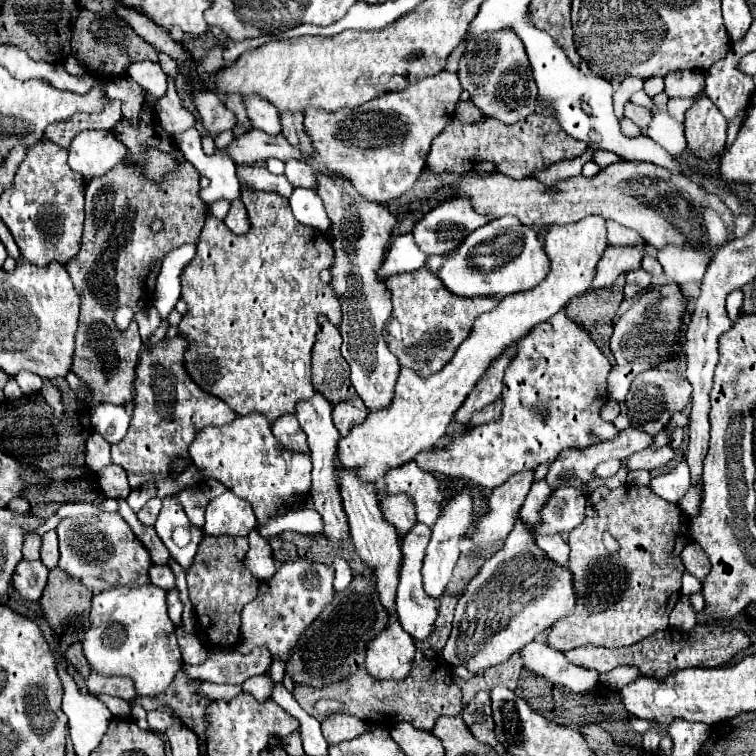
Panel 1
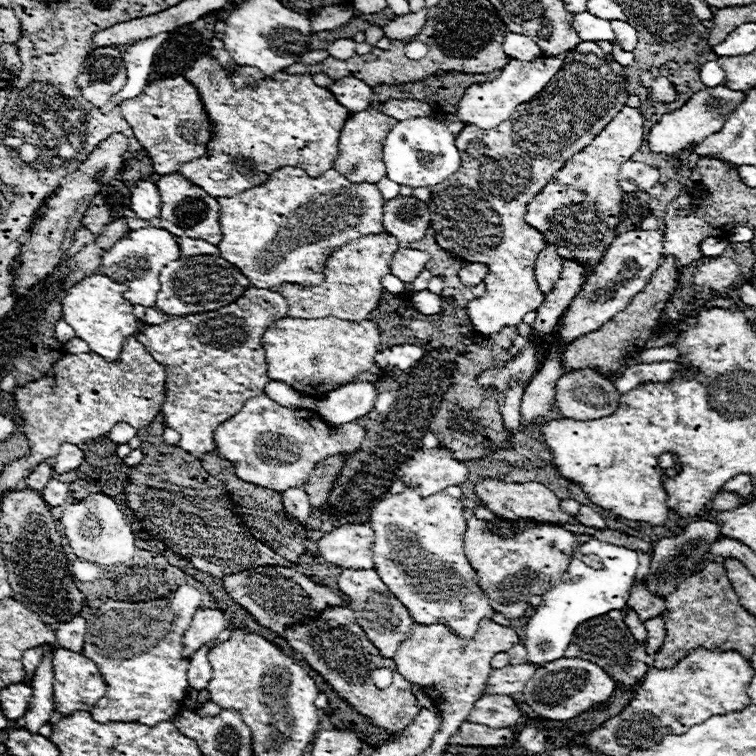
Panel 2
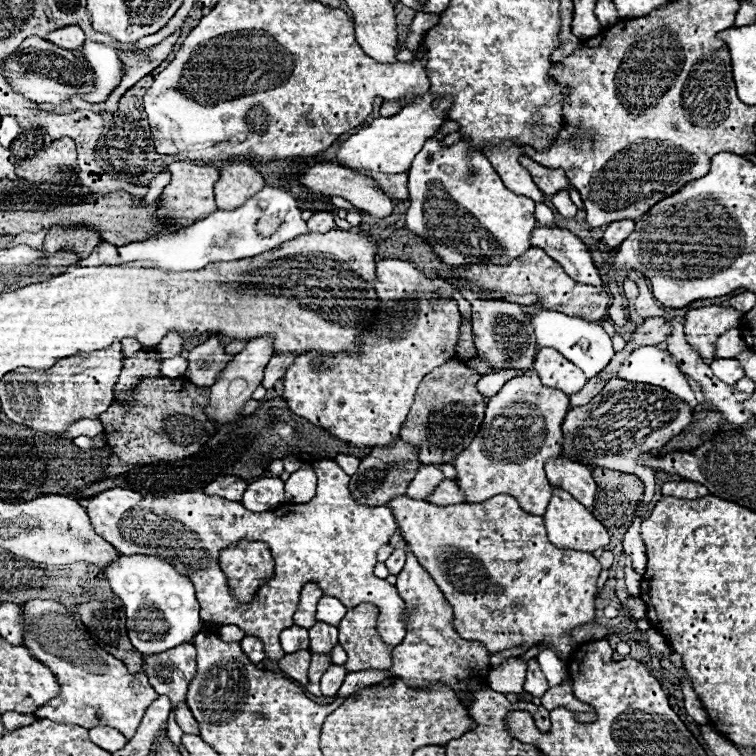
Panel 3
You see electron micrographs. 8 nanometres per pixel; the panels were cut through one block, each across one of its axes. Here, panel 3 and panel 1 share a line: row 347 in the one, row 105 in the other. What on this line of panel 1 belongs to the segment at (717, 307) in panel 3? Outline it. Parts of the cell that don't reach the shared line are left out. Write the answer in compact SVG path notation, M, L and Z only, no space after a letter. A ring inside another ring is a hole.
M700 92L688 108L684 126L686 142L696 156L708 160L722 154L728 122L704 92Z

